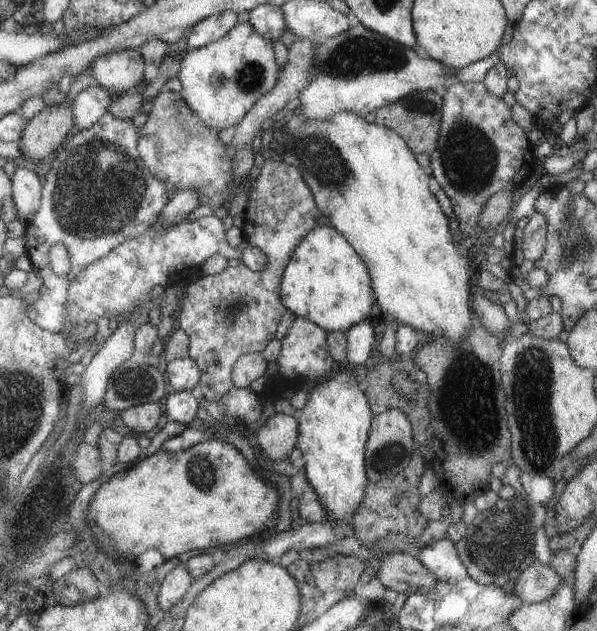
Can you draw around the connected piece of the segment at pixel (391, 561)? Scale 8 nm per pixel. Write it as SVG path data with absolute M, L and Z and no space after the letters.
M394 552L394 553L388 553L386 557L384 557L382 560L382 563L380 563L380 572L377 576L377 570L376 570L376 577L380 579L380 581L386 585L386 587L390 587L390 589L397 591L398 593L405 593L408 596L412 594L421 594L426 592L431 592L437 584L437 579L435 578L435 575L429 571L429 569L421 563L421 561L416 557L416 553L407 553L407 552Z

